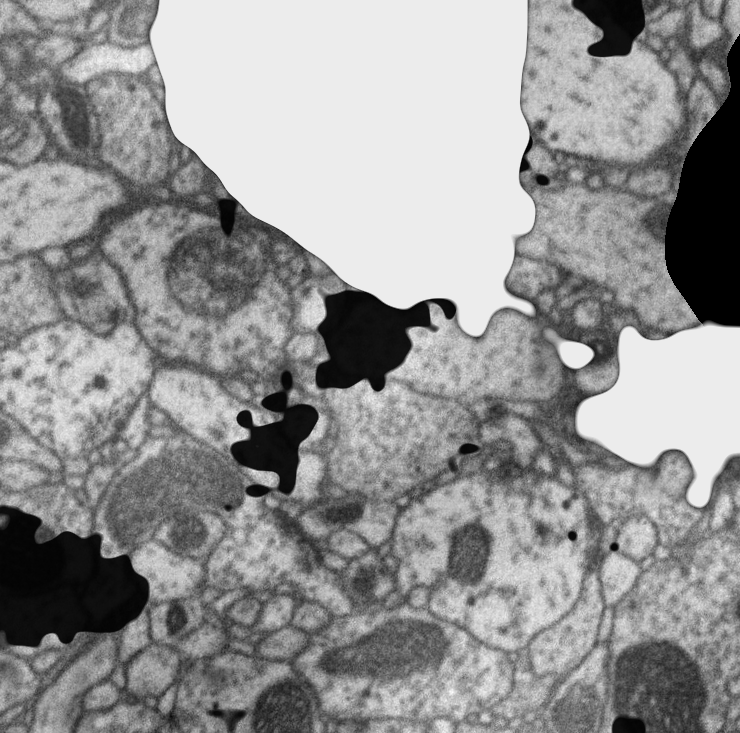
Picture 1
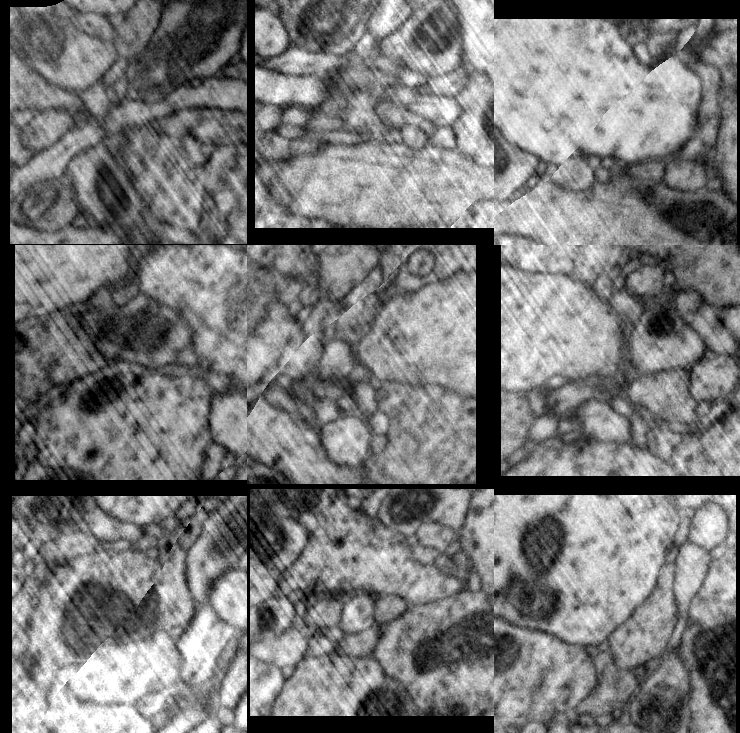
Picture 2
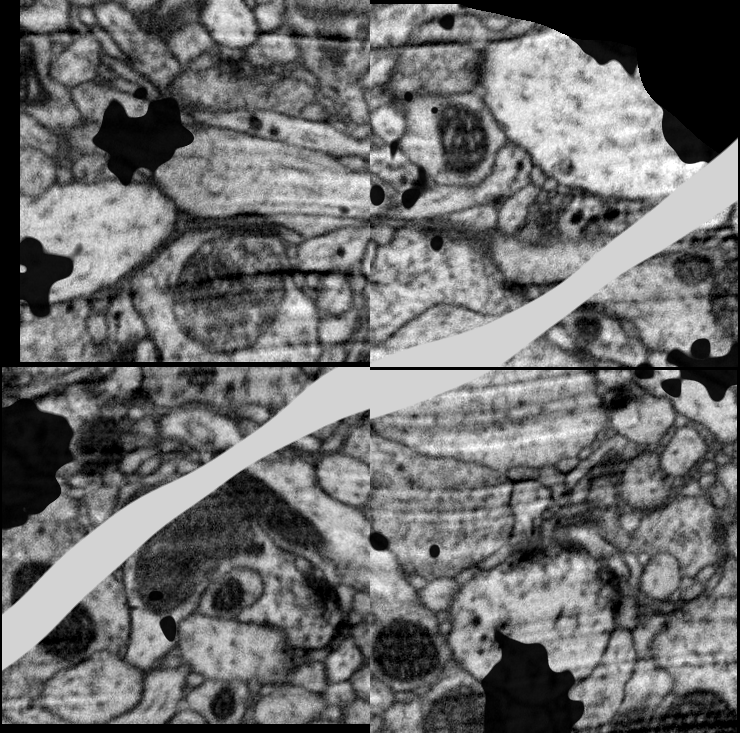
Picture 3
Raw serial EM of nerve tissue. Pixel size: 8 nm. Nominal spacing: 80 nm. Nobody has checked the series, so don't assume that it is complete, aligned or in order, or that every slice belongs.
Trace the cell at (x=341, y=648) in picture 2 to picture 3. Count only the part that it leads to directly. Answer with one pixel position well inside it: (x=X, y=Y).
(x=363, y=715)

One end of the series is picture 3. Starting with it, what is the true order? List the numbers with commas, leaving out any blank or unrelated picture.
3, 1, 2

